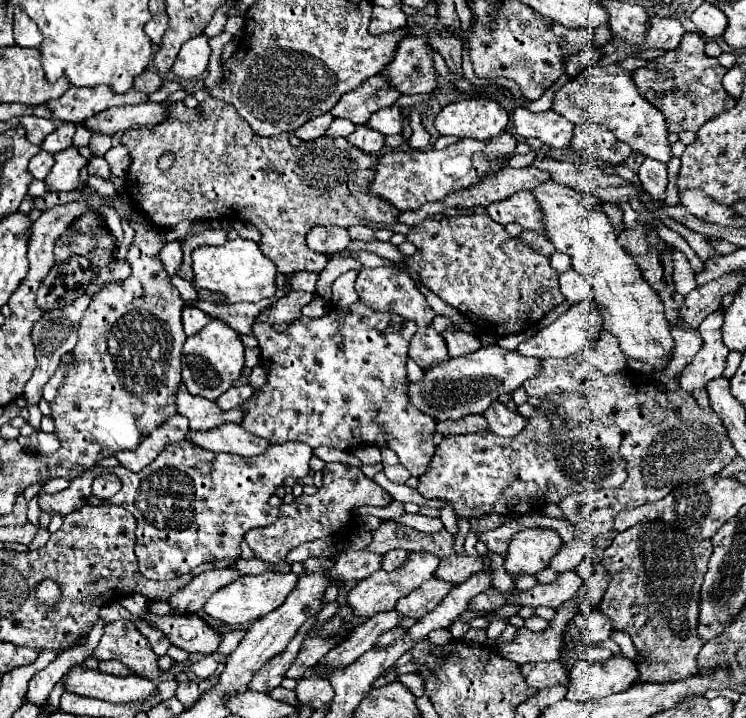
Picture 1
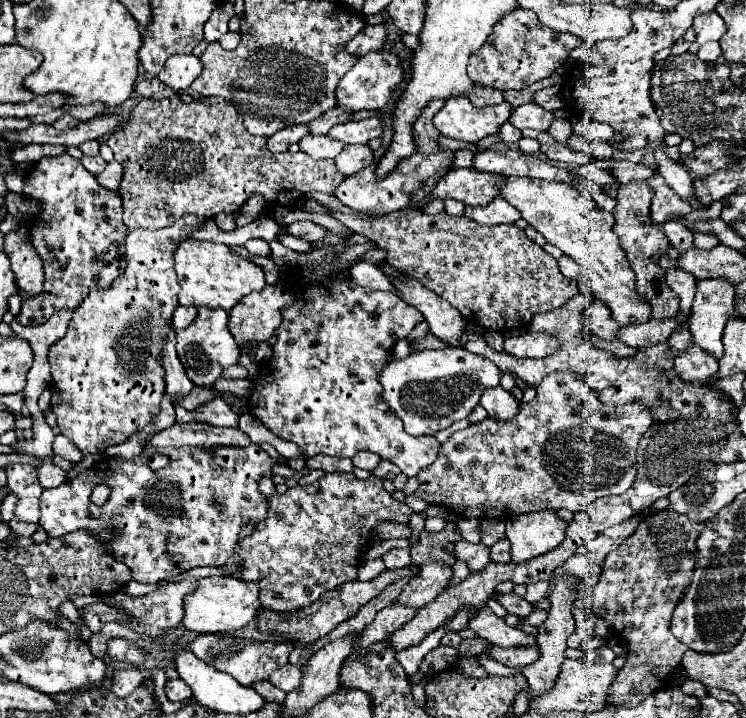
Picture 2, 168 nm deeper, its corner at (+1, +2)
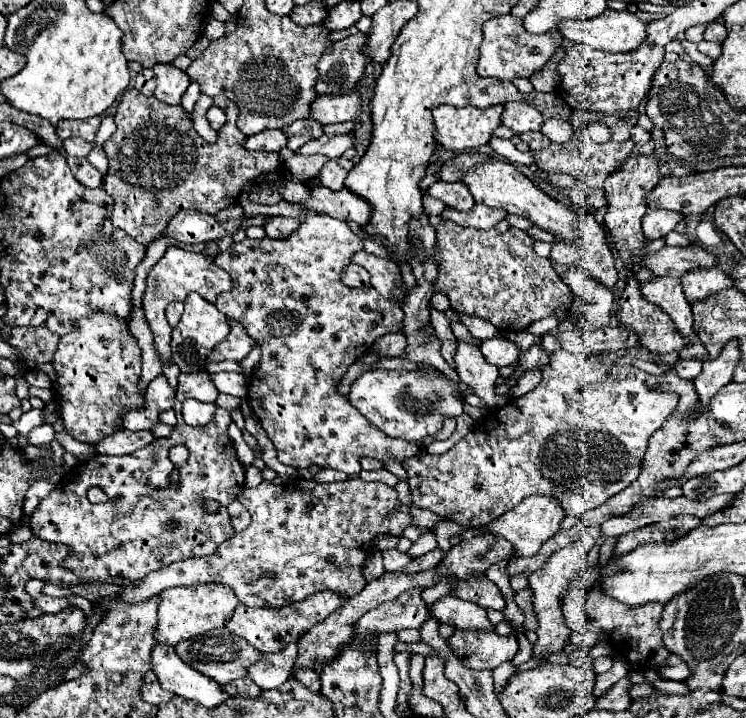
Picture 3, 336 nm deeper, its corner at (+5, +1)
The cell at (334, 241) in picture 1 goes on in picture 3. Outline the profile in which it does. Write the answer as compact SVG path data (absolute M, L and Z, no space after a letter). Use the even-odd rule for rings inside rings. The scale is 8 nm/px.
M267 217L263 223L263 229L267 233L267 237L271 239L279 239L279 237L287 237L287 233L293 233L299 227L299 219L297 217Z

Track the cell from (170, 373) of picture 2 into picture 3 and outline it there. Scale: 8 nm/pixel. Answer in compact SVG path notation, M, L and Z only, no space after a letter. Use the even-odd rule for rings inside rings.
M167 247L165 255L157 261L157 265L153 265L147 273L147 289L143 293L143 311L153 337L155 337L155 349L161 361L171 361L172 351L169 351L169 343L171 343L172 328L167 323L165 317L165 307L171 301L185 301L185 297L191 291L197 291L201 297L205 297L207 301L215 303L215 297L223 291L231 289L231 277L229 273L225 273L223 269L215 267L211 257L205 257L201 253L189 253L183 251L179 247ZM163 313L163 318L161 317Z

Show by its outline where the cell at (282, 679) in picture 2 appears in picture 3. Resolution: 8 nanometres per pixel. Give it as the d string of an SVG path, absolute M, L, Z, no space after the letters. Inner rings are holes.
M297 643L281 649L279 653L265 653L257 663L247 667L247 675L261 689L277 689L291 677L297 657Z

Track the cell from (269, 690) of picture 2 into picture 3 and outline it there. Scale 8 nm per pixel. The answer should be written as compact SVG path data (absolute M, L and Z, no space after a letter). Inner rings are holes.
M243 677L243 679L235 679L235 681L231 681L231 683L227 683L227 685L223 685L221 687L225 693L229 693L231 697L233 695L241 695L241 697L255 697L255 695L259 695L259 687L249 679L249 677Z

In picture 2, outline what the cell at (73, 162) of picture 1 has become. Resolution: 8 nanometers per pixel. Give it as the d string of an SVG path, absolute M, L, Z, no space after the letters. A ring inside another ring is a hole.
M69 154L53 156L53 158L41 158L31 172L25 176L25 188L23 194L39 204L39 212L31 220L31 242L35 242L35 248L39 256L43 256L45 262L45 284L43 292L31 300L23 300L23 308L19 312L19 322L25 326L43 324L51 312L59 308L77 308L83 300L83 296L95 288L107 288L111 282L125 272L125 232L127 226L123 224L123 210L121 210L121 196L119 192L111 192L97 184L95 176L83 168L79 160L75 160Z

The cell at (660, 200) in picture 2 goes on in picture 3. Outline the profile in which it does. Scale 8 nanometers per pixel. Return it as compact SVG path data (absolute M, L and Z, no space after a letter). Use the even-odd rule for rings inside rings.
M649 209L643 217L643 233L647 239L661 239L677 227L681 221L679 213L667 213L663 209Z

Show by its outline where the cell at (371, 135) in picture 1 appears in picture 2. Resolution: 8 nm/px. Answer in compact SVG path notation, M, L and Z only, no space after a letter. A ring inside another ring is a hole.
M349 144L341 150L341 154L335 158L339 172L345 176L351 176L373 162L373 150L369 144Z

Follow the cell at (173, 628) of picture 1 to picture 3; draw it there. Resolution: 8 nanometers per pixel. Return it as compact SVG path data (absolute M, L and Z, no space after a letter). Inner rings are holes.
M35 597L33 599L33 607L35 609L41 609L43 613L57 613L59 609L65 609L69 605L67 599L59 599L59 597Z

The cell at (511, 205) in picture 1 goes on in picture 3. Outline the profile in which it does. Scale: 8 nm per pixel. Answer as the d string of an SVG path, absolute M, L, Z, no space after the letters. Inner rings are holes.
M475 205L469 211L457 211L457 209L447 207L441 213L441 219L445 219L445 221L453 221L461 227L475 227L475 229L491 229L505 217L507 217L505 211L491 209L491 207L485 207L485 205Z

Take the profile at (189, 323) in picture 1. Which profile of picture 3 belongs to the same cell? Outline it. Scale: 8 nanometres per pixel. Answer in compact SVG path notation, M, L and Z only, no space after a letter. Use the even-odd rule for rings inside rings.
M169 303L167 309L165 309L165 317L167 317L167 323L171 327L175 327L179 323L179 317L183 313L183 303Z

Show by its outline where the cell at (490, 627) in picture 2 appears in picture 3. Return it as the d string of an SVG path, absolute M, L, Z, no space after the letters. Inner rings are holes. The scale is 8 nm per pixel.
M445 595L437 599L433 605L427 605L429 615L437 617L439 623L447 623L455 629L489 629L493 625L487 621L487 611L475 603L461 601L459 597Z

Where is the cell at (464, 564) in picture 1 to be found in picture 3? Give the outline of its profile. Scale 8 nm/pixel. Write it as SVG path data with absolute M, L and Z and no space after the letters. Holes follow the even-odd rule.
M411 589L411 593L399 595L395 601L379 605L365 613L353 627L355 635L359 633L389 633L419 627L429 617L423 609L421 589Z

